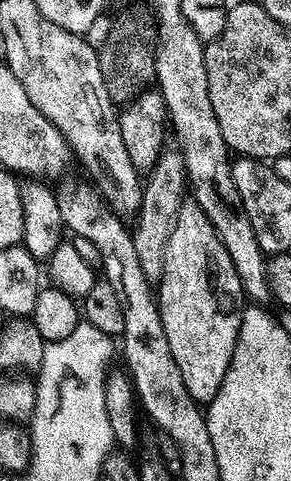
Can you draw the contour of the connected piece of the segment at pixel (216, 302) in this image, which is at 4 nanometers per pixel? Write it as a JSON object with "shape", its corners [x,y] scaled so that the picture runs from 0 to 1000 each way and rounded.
{"shape":[[[625,420],[574,499],[546,634],[588,740],[615,757],[615,782],[629,782],[643,815],[680,840],[732,836],[766,782],[780,782],[842,626],[821,565],[808,565],[808,549],[794,549],[794,532],[780,532],[780,516],[766,516],[725,457],[711,457],[677,420]]]}

